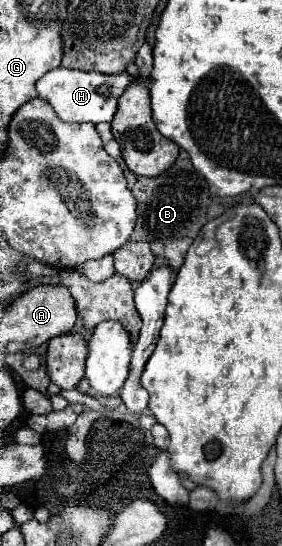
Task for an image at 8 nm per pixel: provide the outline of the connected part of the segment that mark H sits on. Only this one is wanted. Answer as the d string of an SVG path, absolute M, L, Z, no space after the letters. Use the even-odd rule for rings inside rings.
M144 43L136 55L136 65L140 69L140 75L130 75L130 73L118 73L118 75L106 75L106 73L96 73L96 71L80 71L80 69L66 69L66 67L56 67L48 71L42 79L38 79L36 89L38 95L48 101L58 117L68 123L100 123L100 121L112 121L116 113L116 105L124 89L128 89L130 83L134 81L146 81L150 79L152 71L152 53L150 45Z

